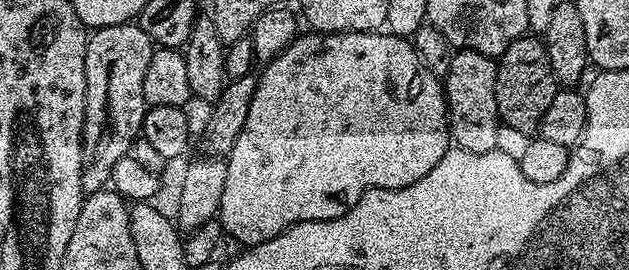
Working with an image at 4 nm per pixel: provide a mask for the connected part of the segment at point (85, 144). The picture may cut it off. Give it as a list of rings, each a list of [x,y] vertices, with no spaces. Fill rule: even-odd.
[[[137,23],[113,25],[93,30],[86,38],[84,79],[86,80],[86,118],[82,128],[82,192],[89,195],[107,188],[116,159],[127,156],[134,142],[139,140],[144,115],[148,108],[144,99],[144,74],[156,46],[153,39]]]

